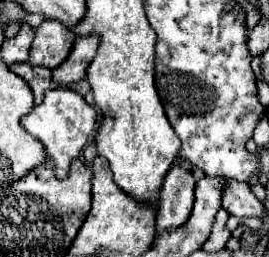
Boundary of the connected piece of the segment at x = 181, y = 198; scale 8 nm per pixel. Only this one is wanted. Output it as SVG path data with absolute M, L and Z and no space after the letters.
M179 165L171 167L163 179L159 207L157 207L157 231L177 229L187 223L193 209L195 179Z

